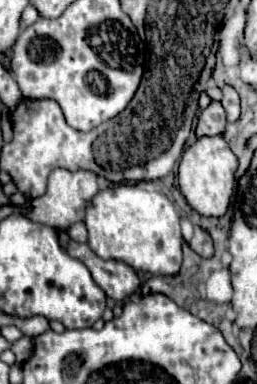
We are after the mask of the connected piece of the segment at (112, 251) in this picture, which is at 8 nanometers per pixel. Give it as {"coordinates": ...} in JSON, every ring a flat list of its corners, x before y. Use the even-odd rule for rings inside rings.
{"coordinates":[[133,184,99,190,85,210,85,226,89,232,89,248,105,260,119,260,129,264,133,270,165,276,173,276,181,268,183,236,179,214,161,192,149,192]]}

